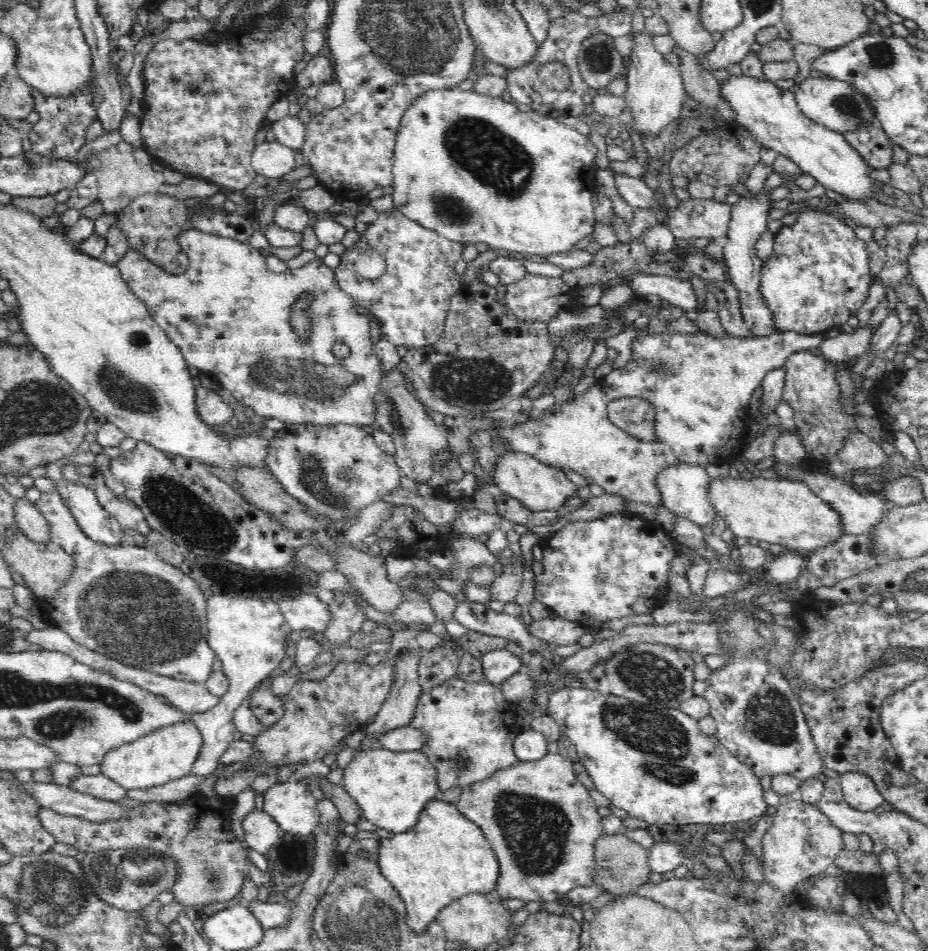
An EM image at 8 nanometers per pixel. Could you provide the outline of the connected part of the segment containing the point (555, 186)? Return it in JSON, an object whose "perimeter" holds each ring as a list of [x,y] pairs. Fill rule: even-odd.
{"perimeter":[[[460,86],[454,88],[428,89],[418,95],[410,106],[403,112],[393,150],[393,181],[391,197],[395,210],[406,218],[418,223],[422,228],[435,232],[452,242],[460,244],[486,244],[490,249],[501,253],[522,253],[526,255],[550,256],[569,252],[582,238],[588,238],[595,227],[594,195],[596,184],[593,174],[597,171],[594,165],[596,146],[586,134],[580,134],[574,128],[561,123],[552,116],[546,116],[532,109],[521,112],[514,101],[506,102],[502,97],[491,97],[470,90],[463,90]]]}

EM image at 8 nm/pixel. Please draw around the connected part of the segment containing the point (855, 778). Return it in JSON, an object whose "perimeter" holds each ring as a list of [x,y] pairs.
{"perimeter":[[[864,772],[841,774],[840,783],[843,800],[860,812],[874,811],[884,800],[877,783]]]}

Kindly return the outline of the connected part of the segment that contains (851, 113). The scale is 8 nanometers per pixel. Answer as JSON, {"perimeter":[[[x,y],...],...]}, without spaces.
{"perimeter":[[[809,76],[800,82],[799,88],[795,92],[795,97],[798,107],[802,109],[804,115],[836,132],[844,134],[844,132],[854,132],[854,130],[868,128],[868,126],[880,126],[880,121],[876,117],[872,101],[868,99],[868,95],[864,95],[850,81],[828,76],[816,78]]]}

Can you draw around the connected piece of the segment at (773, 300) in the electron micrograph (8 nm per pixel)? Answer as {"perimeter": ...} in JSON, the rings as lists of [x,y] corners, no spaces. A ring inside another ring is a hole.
{"perimeter":[[[808,209],[804,214],[800,214],[796,221],[791,225],[783,226],[776,233],[776,240],[773,246],[773,252],[768,260],[765,261],[762,268],[762,276],[760,276],[760,295],[762,295],[762,301],[766,305],[766,309],[772,314],[772,323],[776,327],[779,333],[788,333],[789,331],[798,332],[799,334],[822,334],[830,328],[839,328],[840,325],[846,323],[850,317],[856,317],[859,309],[865,304],[867,297],[869,296],[870,286],[874,282],[874,278],[869,272],[869,257],[868,252],[865,249],[865,235],[859,231],[854,231],[851,227],[846,225],[843,220],[832,216],[826,212],[820,212],[816,209]]]}

